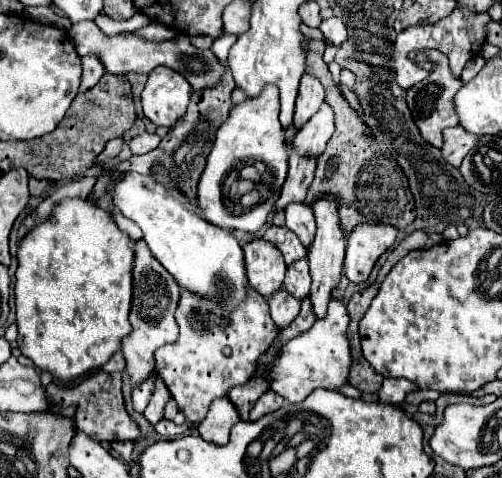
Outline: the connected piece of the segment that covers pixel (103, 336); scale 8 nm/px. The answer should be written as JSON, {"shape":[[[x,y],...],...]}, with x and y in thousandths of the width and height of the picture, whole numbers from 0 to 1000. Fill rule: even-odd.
{"shape":[[[127,414],[116,423],[84,469],[64,477],[36,510],[36,565],[32,565],[32,678],[36,678],[36,728],[44,745],[60,749],[80,774],[96,774],[112,795],[120,799],[143,799],[179,774],[191,774],[207,766],[219,745],[239,732],[239,715],[247,703],[259,699],[259,674],[255,674],[255,653],[259,653],[259,623],[263,623],[263,548],[267,548],[267,515],[259,510],[259,498],[231,473],[227,456],[219,444],[187,431],[175,418],[159,414]]]}

